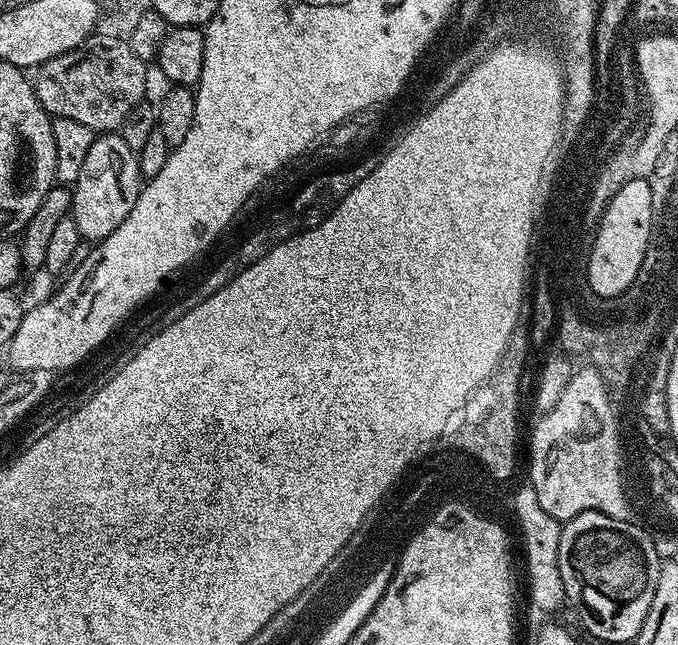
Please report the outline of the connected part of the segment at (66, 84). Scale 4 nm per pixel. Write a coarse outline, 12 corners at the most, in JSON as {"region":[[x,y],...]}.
{"region":[[93,34],[35,69],[53,118],[112,134],[145,99],[146,61]]}

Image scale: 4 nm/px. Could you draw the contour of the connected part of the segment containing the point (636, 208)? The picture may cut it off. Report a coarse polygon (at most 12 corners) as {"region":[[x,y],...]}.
{"region":[[626,182],[591,237],[591,295],[620,298],[651,240],[651,186]]}

